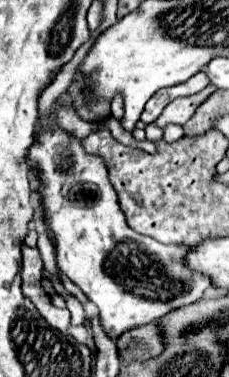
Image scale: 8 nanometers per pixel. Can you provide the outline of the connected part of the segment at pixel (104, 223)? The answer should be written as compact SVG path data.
M53 105L53 113L49 121L53 123L53 131L49 133L45 123L39 121L39 143L31 145L27 163L41 167L39 175L39 193L43 197L45 205L45 223L49 227L49 233L57 239L57 263L61 271L97 305L99 319L109 337L121 337L129 329L153 323L155 319L167 315L169 311L175 311L179 307L191 305L203 297L207 289L213 287L209 277L201 277L185 265L181 265L181 253L185 253L185 247L179 245L163 245L147 235L141 235L133 231L125 215L121 213L117 205L117 193L113 185L107 179L107 169L101 157L87 155L83 151L83 145L79 139L63 133L57 125L57 109L59 105Z

